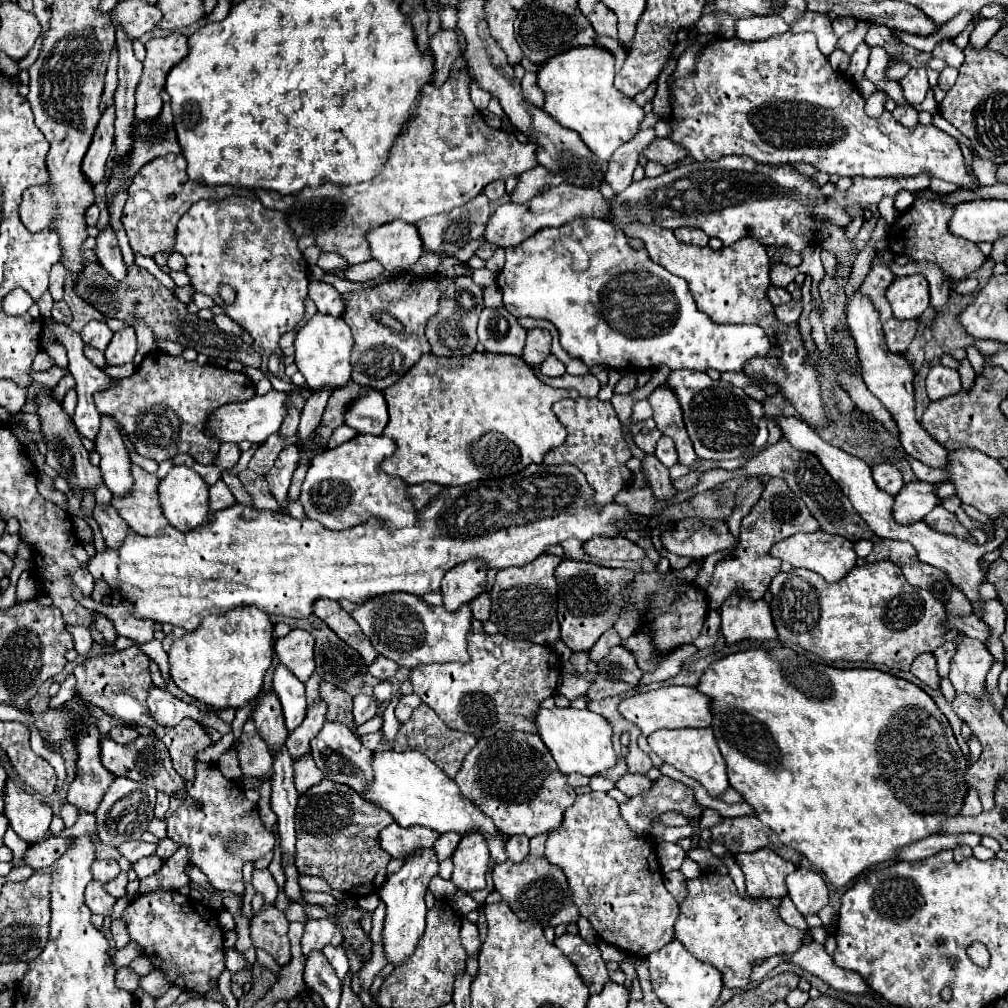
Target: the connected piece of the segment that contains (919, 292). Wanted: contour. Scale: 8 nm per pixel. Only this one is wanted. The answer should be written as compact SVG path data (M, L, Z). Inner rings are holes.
M921 274L895 278L887 290L887 300L893 308L895 318L919 318L929 306L929 284Z

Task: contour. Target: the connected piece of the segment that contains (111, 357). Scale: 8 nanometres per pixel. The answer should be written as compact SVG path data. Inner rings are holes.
M121 328L113 334L113 340L109 342L107 350L105 350L105 358L109 366L119 366L119 364L127 364L133 362L135 356L135 334L133 328Z

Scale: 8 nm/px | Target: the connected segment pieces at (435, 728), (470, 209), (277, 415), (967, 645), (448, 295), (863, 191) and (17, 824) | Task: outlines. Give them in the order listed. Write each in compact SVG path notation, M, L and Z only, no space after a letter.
M421 704L411 714L411 718L405 724L401 724L401 728L399 728L399 732L397 732L395 740L393 740L393 750L395 752L417 750L417 752L425 754L431 762L435 762L449 778L453 778L457 774L457 770L461 768L461 762L463 762L465 754L475 746L475 742L477 742L475 736L447 728L445 722L427 704Z
M485 194L469 200L449 214L435 214L417 222L421 240L427 250L455 252L463 244L483 236L491 216L491 202Z
M271 390L265 396L255 394L253 398L249 398L249 402L243 402L243 404L229 402L225 406L219 406L213 414L209 414L205 422L205 434L217 438L219 442L235 442L235 444L243 440L265 442L271 434L275 434L281 428L281 422L287 414L287 408L285 408L287 402L289 402L289 396L277 390Z
M963 636L957 640L957 652L951 660L949 680L957 694L981 698L985 692L985 676L993 664L993 656L983 642Z
M457 278L441 298L441 310L427 322L427 340L435 356L465 356L471 354L477 346L477 320L483 304L483 288L477 286L471 278Z
M919 174L917 178L853 178L853 186L847 192L849 204L869 206L877 204L883 196L895 196L899 190L925 190L929 186L929 174Z
M11 778L5 784L5 818L9 826L29 844L49 838L49 824L53 818L51 806L15 786Z

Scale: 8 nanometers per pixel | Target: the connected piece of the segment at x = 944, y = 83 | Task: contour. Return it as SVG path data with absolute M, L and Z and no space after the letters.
M945 68L941 74L939 74L939 88L941 90L949 90L953 84L955 84L955 80L957 80L957 70L955 68Z

